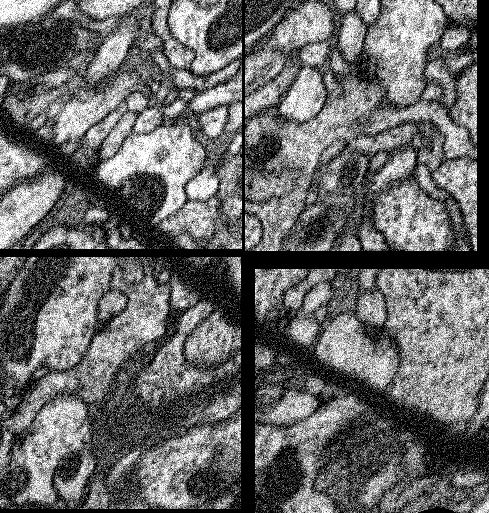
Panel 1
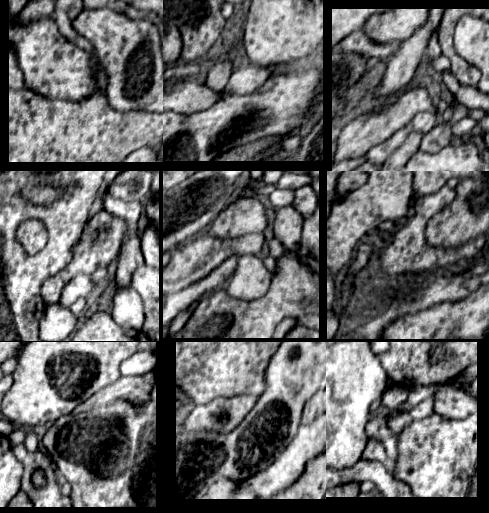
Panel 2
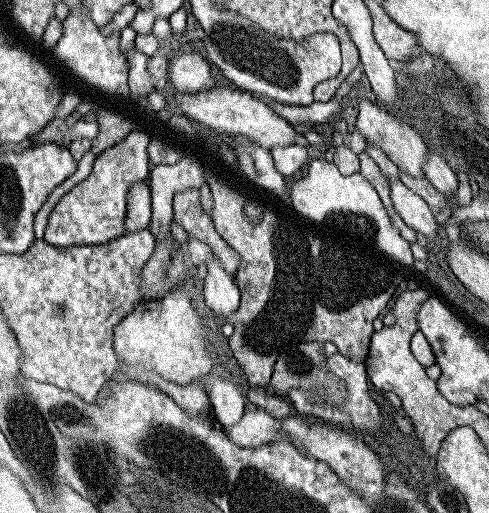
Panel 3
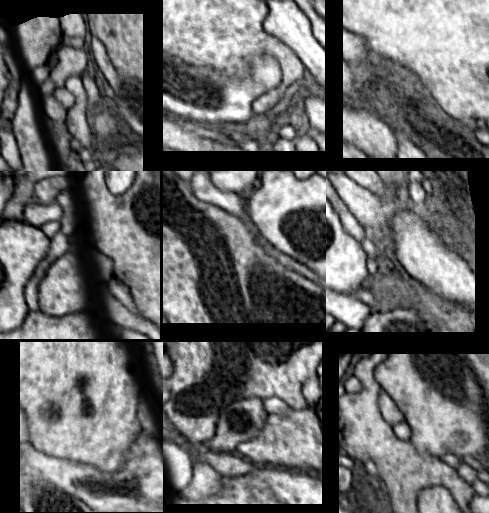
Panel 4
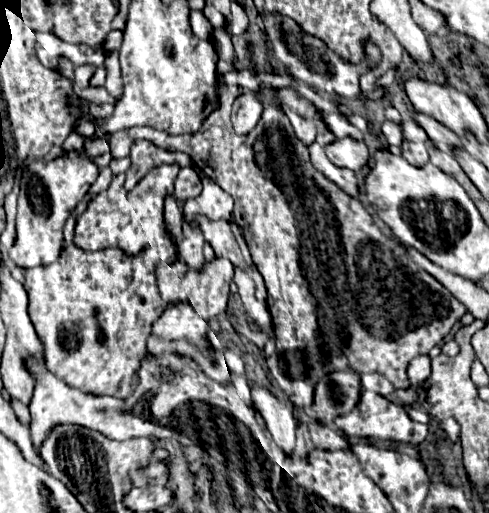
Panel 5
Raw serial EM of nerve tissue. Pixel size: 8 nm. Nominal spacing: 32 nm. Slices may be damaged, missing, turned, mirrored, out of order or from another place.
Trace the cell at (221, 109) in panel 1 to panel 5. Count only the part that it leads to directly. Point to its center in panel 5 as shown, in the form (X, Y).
(347, 154)

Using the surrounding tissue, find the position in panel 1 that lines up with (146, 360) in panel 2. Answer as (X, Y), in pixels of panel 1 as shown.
(208, 183)

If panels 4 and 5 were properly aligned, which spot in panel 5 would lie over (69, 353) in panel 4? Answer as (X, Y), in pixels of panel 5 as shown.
(81, 284)

